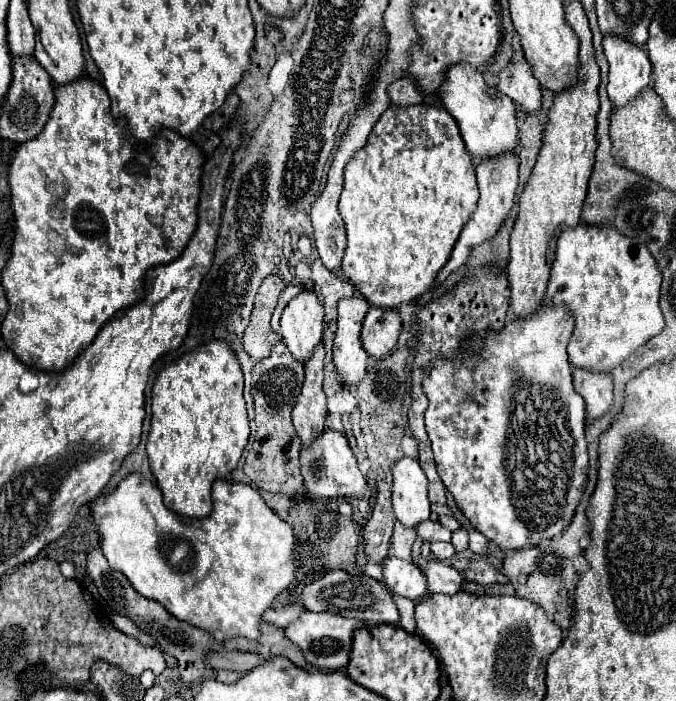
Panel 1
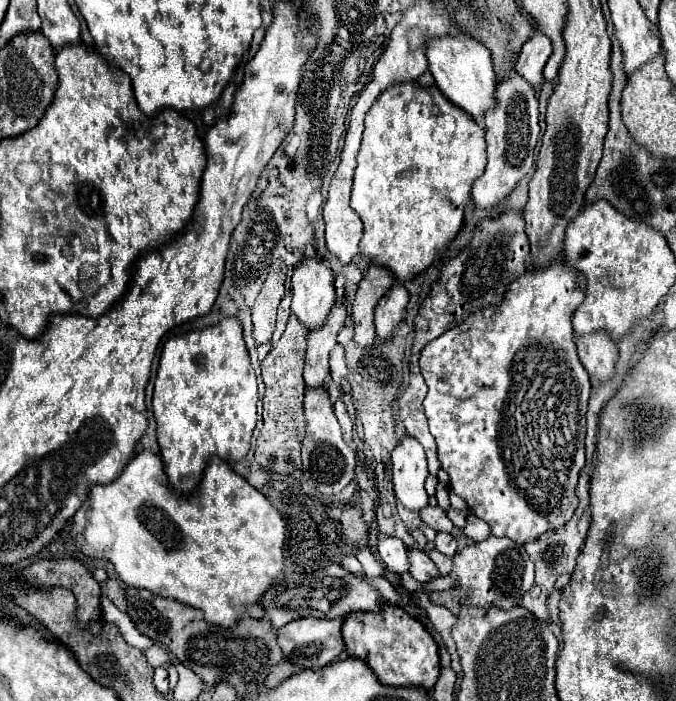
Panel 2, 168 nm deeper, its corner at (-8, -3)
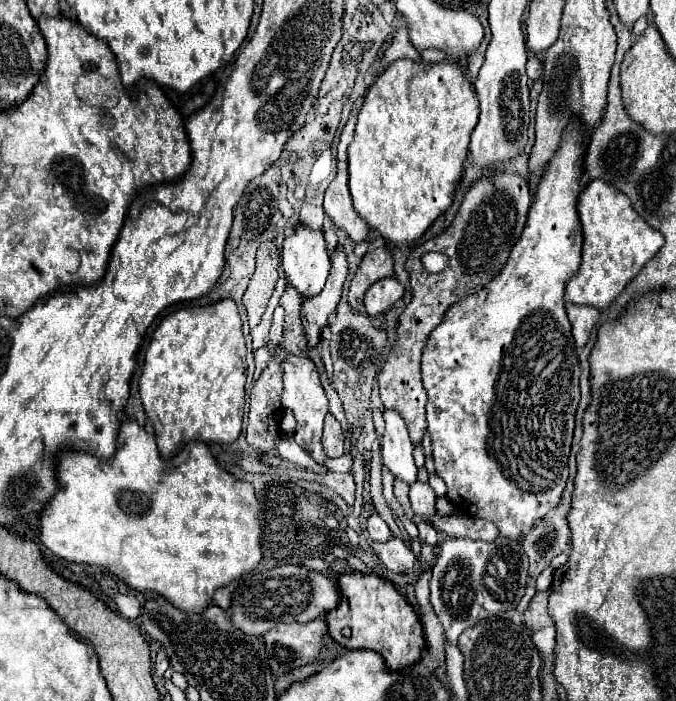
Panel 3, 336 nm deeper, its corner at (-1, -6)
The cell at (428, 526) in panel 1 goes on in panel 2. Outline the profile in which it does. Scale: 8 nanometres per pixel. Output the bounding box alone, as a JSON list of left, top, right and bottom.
[420,505,452,533]

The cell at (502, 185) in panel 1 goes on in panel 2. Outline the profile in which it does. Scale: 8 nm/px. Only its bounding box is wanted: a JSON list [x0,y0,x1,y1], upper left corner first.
[472,69,538,209]

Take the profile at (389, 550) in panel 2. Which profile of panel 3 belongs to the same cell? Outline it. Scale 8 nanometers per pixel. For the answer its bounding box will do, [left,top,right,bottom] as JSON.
[367,514,393,542]

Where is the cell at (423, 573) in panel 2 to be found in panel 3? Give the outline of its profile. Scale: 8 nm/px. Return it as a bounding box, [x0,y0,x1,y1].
[369,538,415,572]

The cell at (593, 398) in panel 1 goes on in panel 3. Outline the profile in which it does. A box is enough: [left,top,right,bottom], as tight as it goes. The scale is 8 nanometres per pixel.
[567,304,599,352]

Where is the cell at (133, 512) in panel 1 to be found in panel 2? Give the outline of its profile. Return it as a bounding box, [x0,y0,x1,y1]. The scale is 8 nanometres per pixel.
[70,449,286,627]

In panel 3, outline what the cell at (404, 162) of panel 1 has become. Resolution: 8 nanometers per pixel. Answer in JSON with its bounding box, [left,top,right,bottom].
[349,60,479,246]

